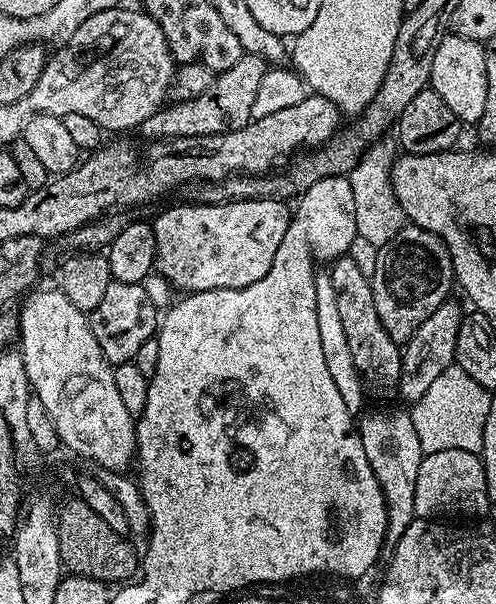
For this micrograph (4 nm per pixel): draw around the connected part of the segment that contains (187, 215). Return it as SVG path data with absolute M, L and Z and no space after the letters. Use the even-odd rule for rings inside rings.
M261 199L259 201L226 201L223 203L195 203L176 205L160 213L151 222L156 240L155 272L165 277L173 290L181 294L201 293L215 289L241 289L258 283L272 269L274 255L282 244L290 220L290 209L283 200Z

